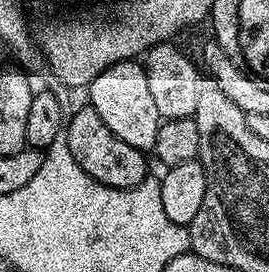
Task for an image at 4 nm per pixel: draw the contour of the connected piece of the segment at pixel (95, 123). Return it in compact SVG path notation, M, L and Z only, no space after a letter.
M90 107L79 109L75 114L70 114L65 125L65 136L69 151L73 151L73 159L90 175L97 179L97 183L107 185L111 189L136 189L141 182L148 180L147 157L142 149L129 147L125 139L117 139L105 123L101 123L101 115Z

